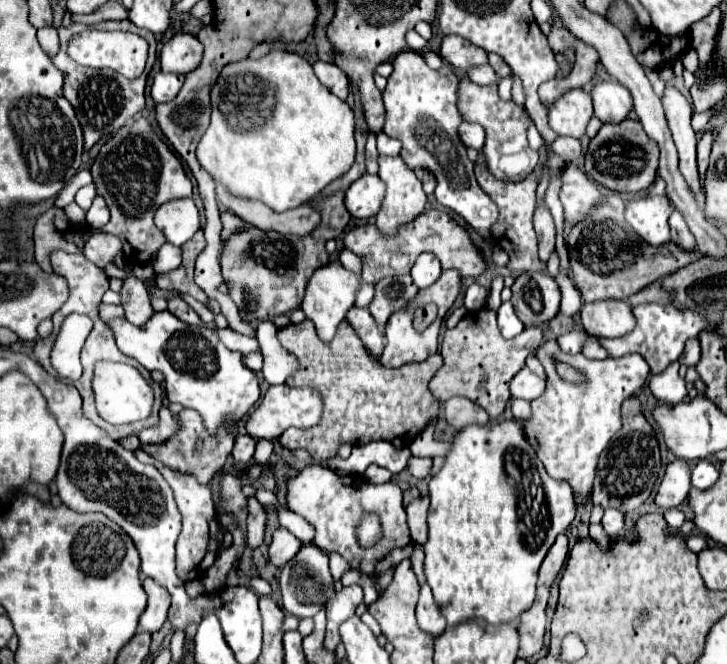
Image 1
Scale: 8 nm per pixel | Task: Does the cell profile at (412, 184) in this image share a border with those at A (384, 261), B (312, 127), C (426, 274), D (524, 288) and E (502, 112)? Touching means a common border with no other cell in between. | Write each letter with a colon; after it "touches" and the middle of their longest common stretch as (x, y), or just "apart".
A: touches (398, 230)
B: apart
C: apart
D: apart
E: apart

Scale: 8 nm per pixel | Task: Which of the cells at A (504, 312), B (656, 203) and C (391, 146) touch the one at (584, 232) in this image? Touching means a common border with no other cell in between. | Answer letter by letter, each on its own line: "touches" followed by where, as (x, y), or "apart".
A: apart
B: touches (637, 233)
C: apart

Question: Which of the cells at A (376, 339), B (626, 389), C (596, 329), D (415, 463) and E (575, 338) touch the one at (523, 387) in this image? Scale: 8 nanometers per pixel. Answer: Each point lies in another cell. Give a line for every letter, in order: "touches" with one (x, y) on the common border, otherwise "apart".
A: apart
B: touches (542, 392)
C: apart
D: apart
E: apart

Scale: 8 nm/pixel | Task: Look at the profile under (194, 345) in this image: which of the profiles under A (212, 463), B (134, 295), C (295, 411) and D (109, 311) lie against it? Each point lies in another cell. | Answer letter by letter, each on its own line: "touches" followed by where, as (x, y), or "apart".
A: touches (204, 422)
B: touches (136, 324)
C: touches (255, 405)
D: touches (114, 318)

